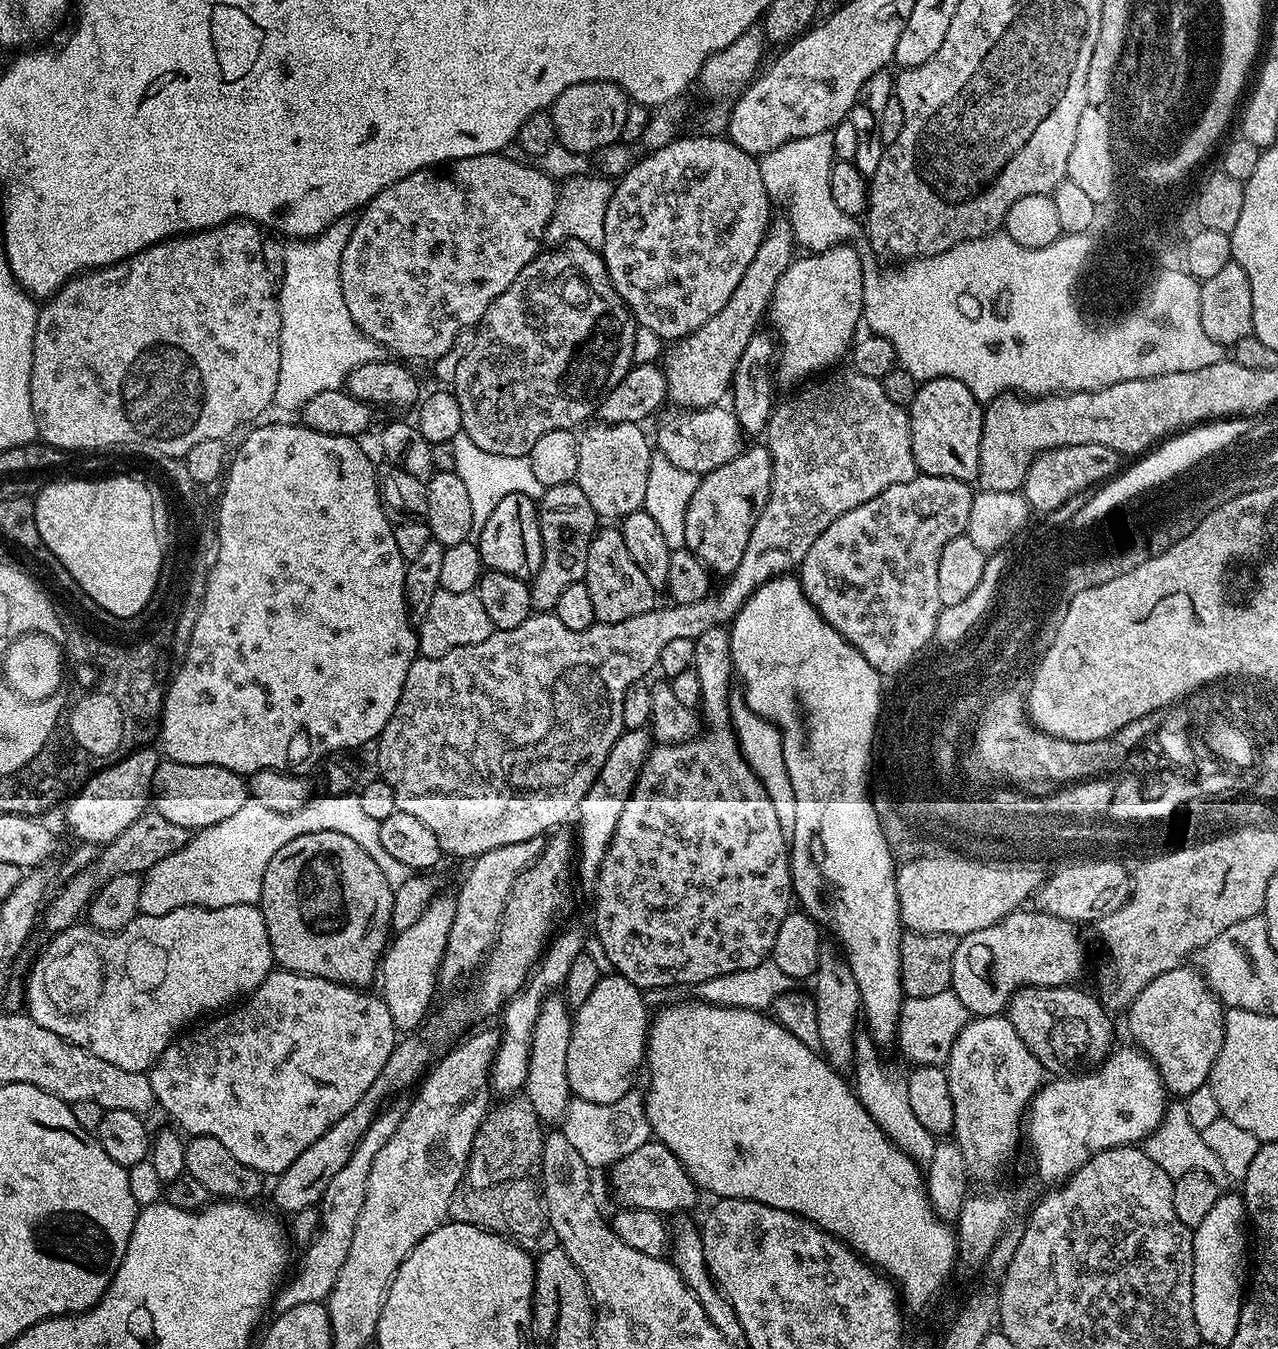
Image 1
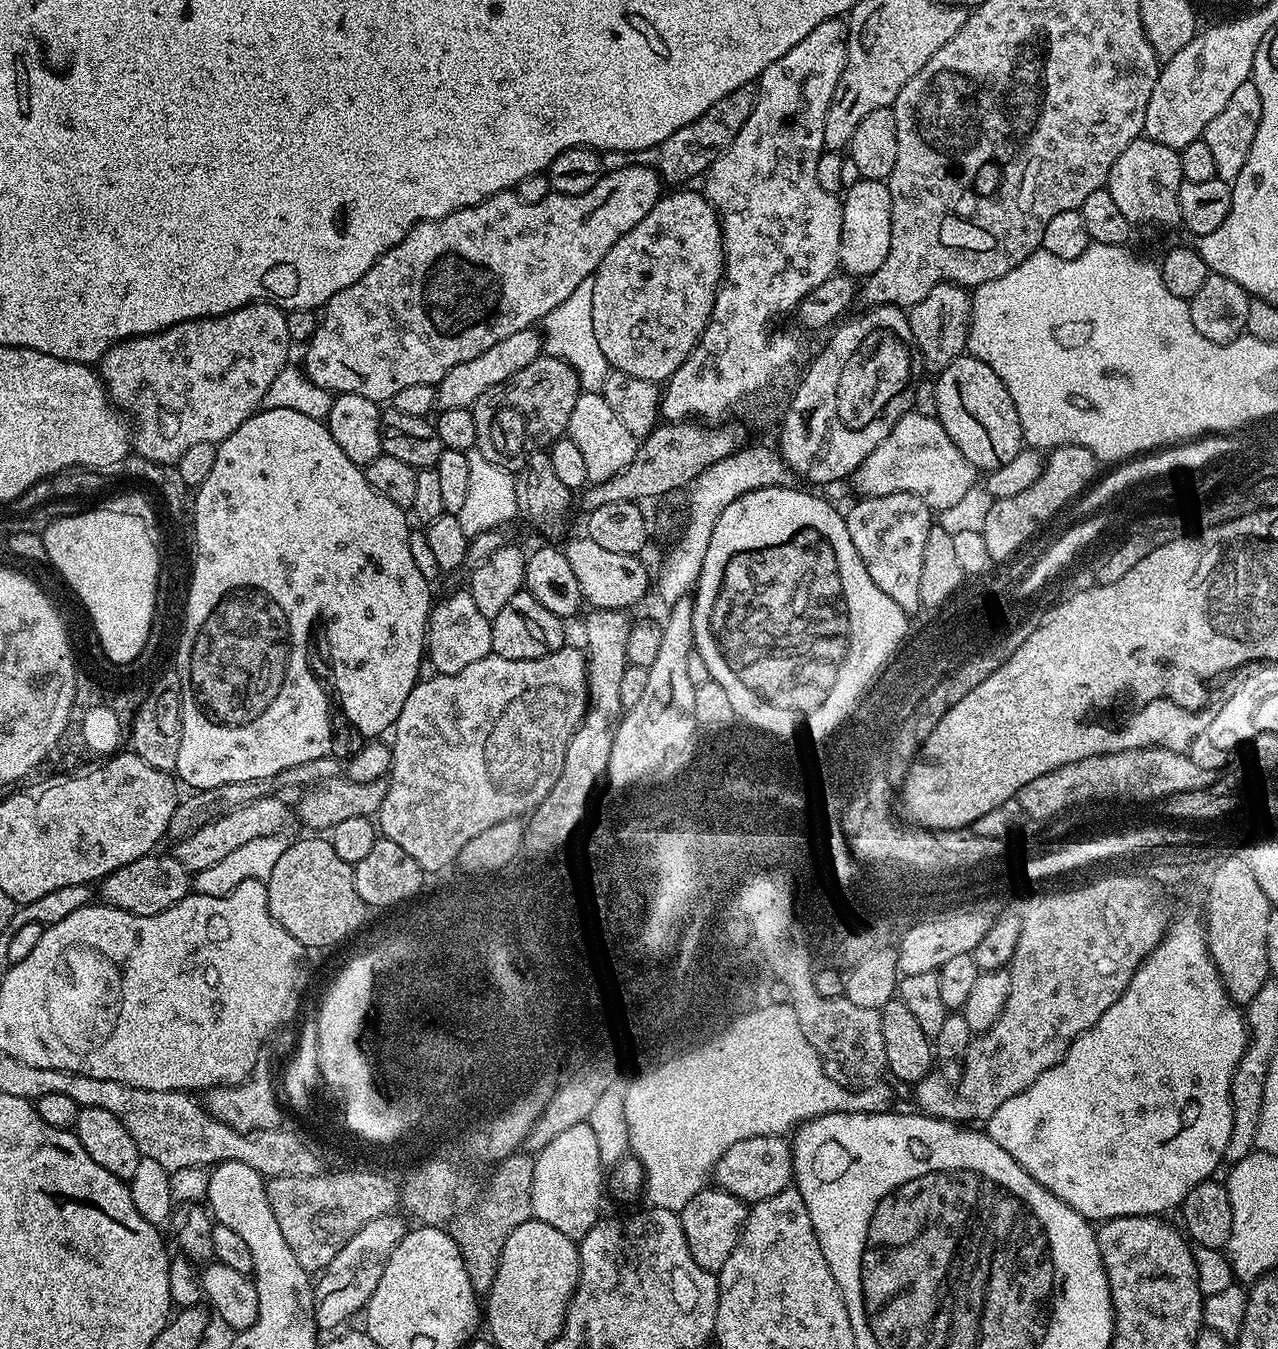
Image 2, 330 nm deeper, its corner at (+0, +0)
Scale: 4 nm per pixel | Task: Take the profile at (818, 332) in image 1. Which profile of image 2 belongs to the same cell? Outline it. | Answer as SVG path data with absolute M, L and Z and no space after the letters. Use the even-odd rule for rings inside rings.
M859 180L842 196L842 240L838 246L840 268L853 278L867 278L890 254L892 199L883 180Z

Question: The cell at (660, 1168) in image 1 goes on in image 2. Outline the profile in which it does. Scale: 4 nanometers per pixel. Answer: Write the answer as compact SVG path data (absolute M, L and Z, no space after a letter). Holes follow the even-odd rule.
M755 1136L734 1142L716 1164L714 1180L724 1191L734 1194L749 1206L774 1198L774 1194L786 1190L793 1183L792 1145L784 1136Z

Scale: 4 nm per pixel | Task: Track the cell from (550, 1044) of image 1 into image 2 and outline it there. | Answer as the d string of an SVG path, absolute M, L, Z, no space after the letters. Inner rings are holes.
M587 1121L564 1130L535 1155L534 1162L534 1182L531 1184L533 1217L553 1226L571 1240L580 1241L601 1215L604 1165L594 1130Z

